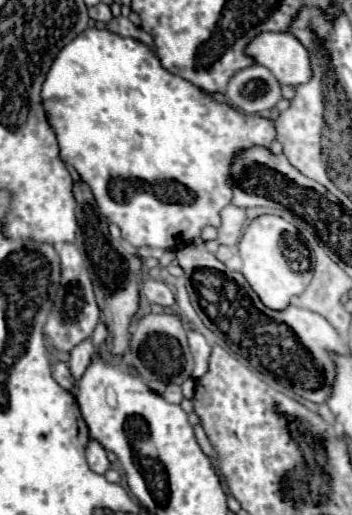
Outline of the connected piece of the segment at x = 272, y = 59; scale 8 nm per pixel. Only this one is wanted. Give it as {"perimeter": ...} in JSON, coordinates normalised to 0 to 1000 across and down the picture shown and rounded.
{"perimeter":[[[747,62],[702,89],[702,101],[764,132],[798,163],[849,167],[889,148],[878,97],[821,62]]]}

